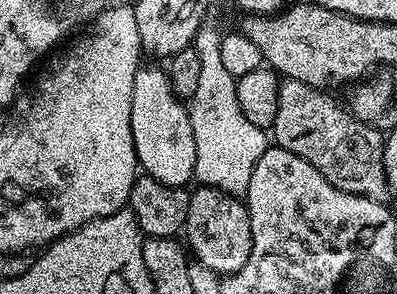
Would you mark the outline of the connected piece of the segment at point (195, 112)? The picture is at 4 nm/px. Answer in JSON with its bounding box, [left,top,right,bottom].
[188,24,270,196]

